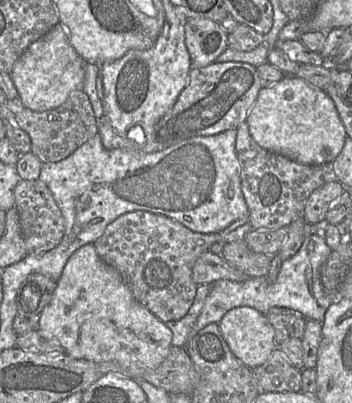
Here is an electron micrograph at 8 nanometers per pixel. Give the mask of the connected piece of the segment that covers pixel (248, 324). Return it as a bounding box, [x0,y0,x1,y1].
[218,308,277,369]

